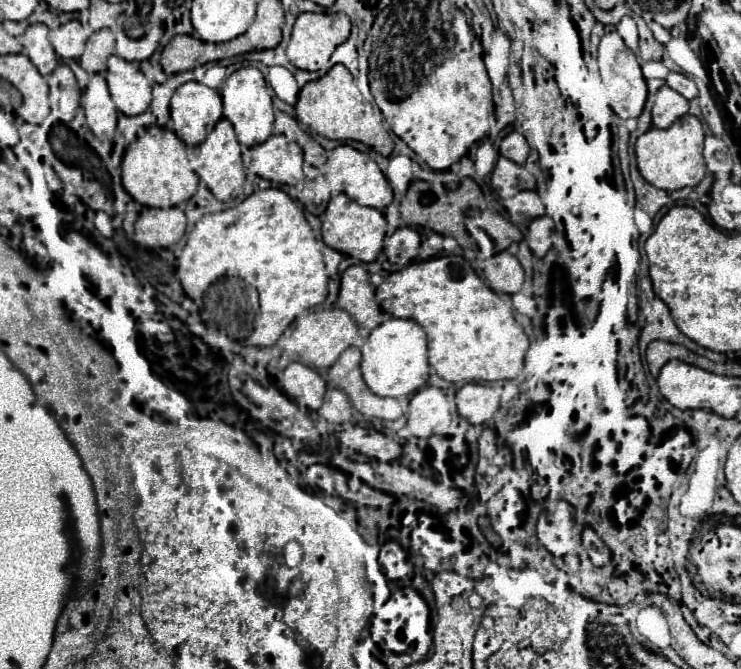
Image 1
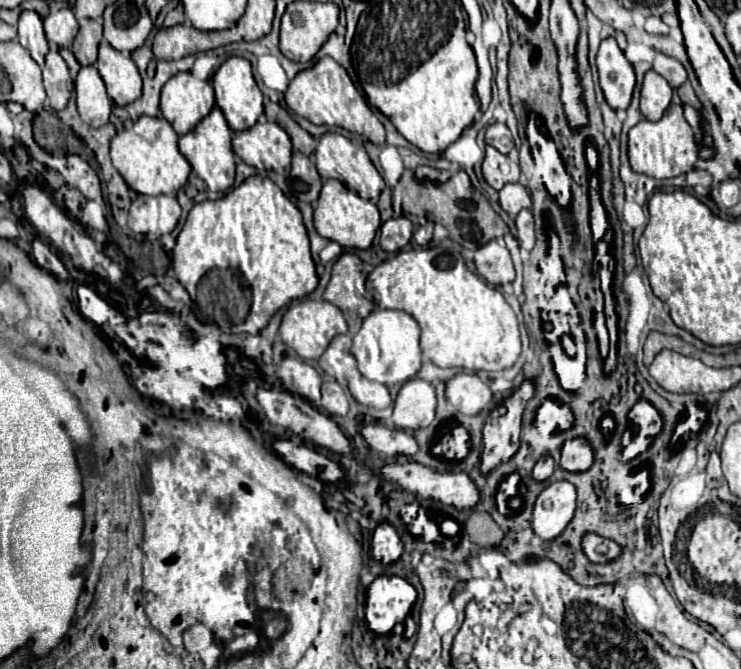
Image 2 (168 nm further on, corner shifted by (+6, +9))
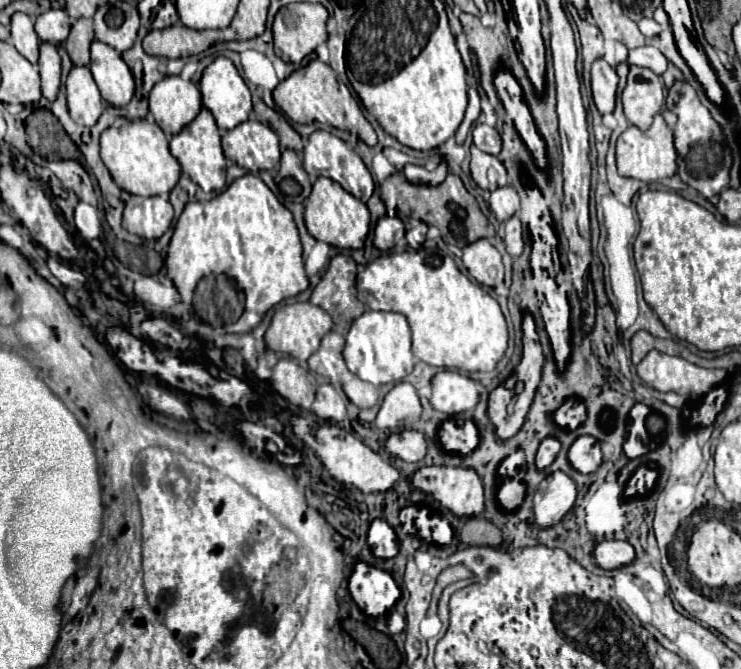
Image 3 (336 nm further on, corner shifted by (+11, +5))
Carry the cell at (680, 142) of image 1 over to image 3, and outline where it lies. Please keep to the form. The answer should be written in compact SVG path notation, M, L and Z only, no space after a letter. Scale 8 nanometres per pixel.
M655 116L655 122L649 130L639 130L629 126L617 140L617 170L621 176L637 178L643 182L655 182L661 178L669 178L677 170L677 152L673 152L673 130L665 124L661 116Z

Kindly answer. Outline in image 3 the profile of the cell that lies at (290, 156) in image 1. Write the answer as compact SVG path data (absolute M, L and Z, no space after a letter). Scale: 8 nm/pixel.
M247 120L229 130L223 136L223 152L249 172L271 170L281 158L277 134L259 120Z

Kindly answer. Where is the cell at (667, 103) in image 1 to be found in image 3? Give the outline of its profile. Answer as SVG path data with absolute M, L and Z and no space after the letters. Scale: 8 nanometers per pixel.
M629 66L627 86L621 92L623 112L629 124L645 130L653 124L653 116L661 112L665 104L663 82L649 68Z

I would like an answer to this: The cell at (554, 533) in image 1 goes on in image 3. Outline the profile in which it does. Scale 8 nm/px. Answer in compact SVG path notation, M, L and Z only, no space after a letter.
M565 472L549 474L535 492L535 522L543 528L557 524L575 504L575 482Z

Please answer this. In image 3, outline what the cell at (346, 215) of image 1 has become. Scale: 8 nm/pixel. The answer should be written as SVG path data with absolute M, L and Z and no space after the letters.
M319 176L305 204L305 224L315 240L327 242L329 246L337 246L343 250L355 250L363 246L369 234L369 210L361 200L345 192L335 180Z

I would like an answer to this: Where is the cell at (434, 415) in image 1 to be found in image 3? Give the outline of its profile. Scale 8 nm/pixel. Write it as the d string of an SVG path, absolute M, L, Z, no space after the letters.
M399 382L383 398L383 404L373 424L381 430L409 428L413 422L419 420L419 416L421 416L421 402L417 390L409 382Z

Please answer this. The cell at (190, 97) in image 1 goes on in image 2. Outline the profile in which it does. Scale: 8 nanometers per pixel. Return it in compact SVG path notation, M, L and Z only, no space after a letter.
M190 72L172 76L164 84L160 96L160 110L180 136L194 130L196 124L210 114L214 104L212 84L194 78Z

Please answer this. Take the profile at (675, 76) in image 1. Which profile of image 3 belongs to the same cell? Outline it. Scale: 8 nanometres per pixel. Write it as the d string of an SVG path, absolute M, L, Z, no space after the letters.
M641 46L641 48L635 48L629 52L629 64L645 66L661 76L667 68L667 58L653 46Z

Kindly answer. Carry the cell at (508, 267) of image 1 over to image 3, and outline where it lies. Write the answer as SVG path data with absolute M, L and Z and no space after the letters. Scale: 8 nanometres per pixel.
M481 238L463 248L463 264L483 286L497 286L503 282L501 254L487 238Z

